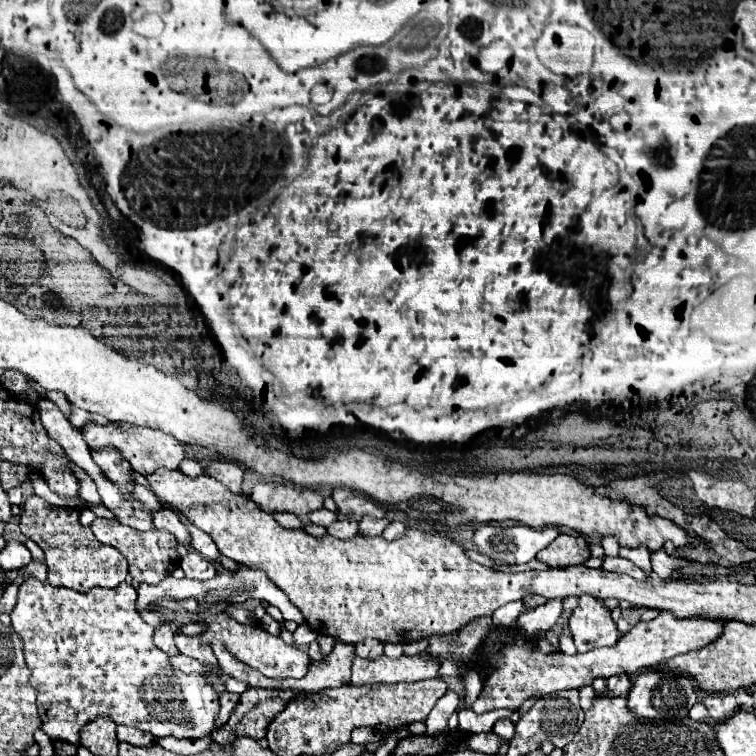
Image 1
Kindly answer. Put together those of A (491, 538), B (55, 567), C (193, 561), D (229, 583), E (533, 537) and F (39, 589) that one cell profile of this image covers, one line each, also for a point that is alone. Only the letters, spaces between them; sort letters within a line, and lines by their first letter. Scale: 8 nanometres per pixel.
A E
B
C
D
F

